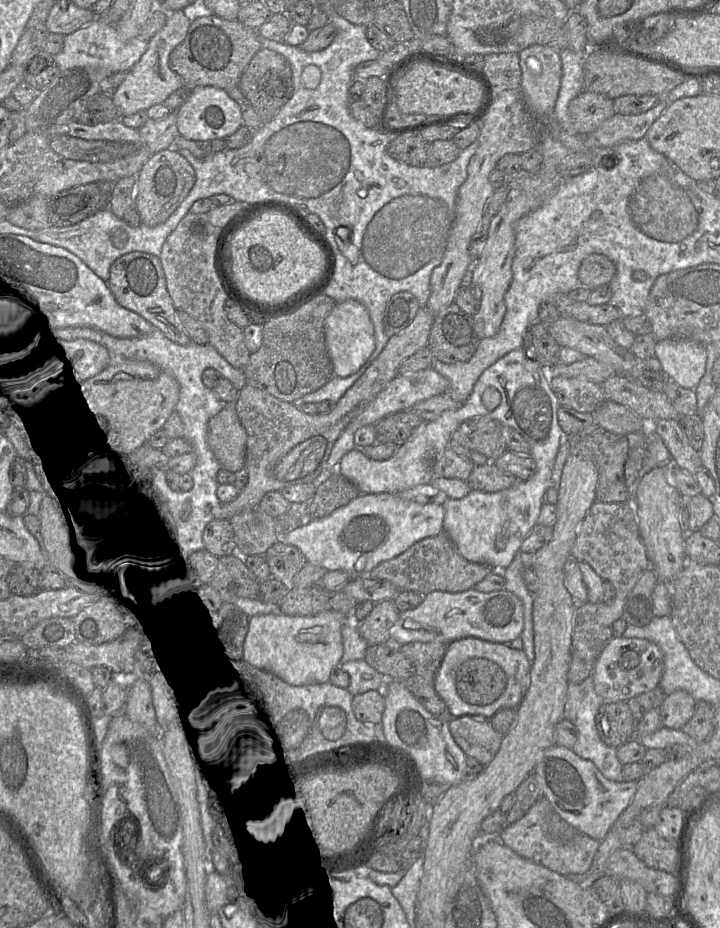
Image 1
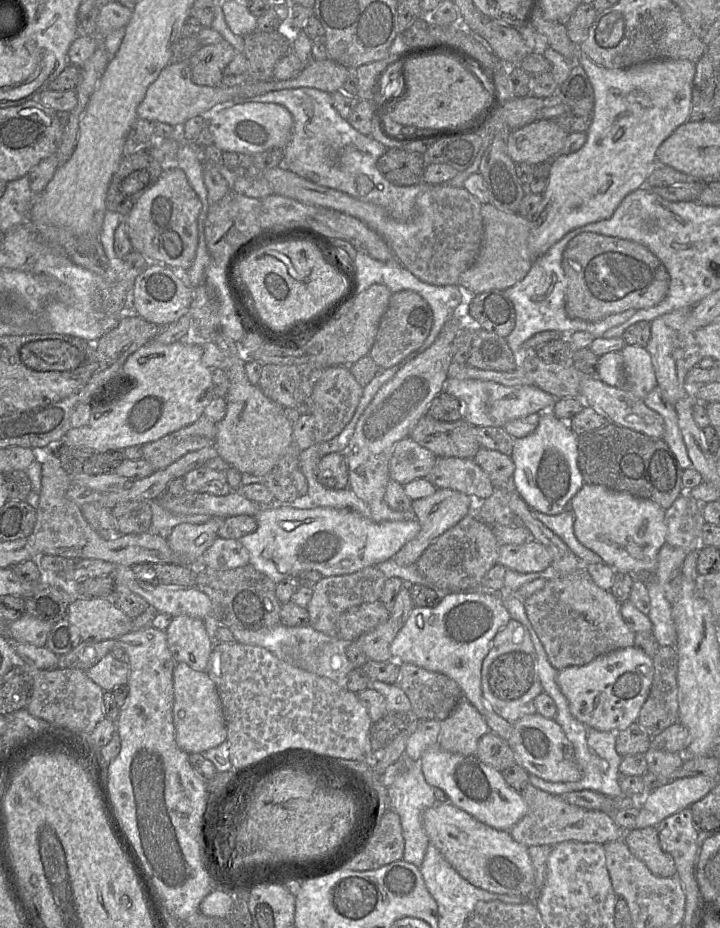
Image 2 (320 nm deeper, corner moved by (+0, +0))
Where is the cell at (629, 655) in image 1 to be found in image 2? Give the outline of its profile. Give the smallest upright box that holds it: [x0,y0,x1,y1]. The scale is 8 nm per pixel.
[557,647,653,733]

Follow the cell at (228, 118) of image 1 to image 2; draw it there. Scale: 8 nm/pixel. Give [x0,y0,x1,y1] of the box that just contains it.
[209,102,293,154]

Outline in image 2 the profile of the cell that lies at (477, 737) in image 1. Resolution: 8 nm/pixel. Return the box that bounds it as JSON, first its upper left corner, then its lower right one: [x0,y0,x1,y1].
[509,782,625,847]

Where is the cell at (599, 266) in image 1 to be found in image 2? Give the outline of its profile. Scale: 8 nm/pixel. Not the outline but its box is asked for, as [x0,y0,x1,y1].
[562,232,670,322]

